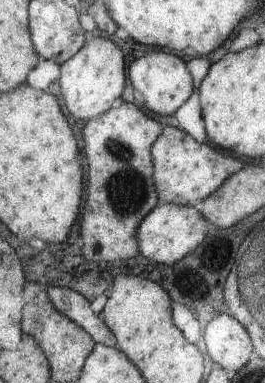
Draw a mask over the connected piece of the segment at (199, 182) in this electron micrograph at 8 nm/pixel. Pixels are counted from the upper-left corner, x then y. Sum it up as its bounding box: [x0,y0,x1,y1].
[150,127,244,208]

